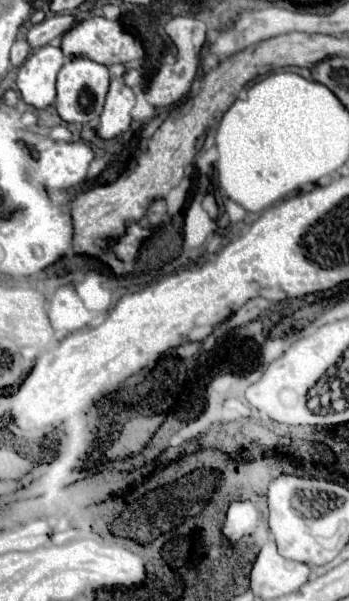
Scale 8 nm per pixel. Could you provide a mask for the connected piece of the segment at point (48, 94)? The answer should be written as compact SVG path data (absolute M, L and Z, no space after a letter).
M49 44L27 56L17 74L17 90L25 104L47 108L55 102L55 76L63 64L61 48Z

